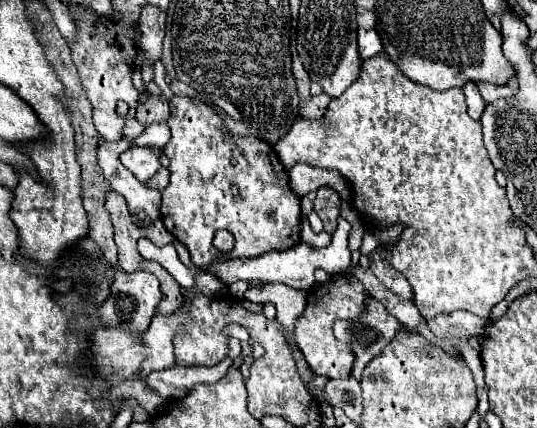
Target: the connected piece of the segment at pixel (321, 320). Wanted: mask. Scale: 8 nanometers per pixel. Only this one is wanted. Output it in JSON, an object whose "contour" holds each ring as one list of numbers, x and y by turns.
{"contour":[[347,274,331,276,327,282,313,284,307,292,307,310,303,312,303,318,297,318,295,324,295,342,305,354,305,360,309,368,325,378,349,378,355,354,349,344,343,344,333,334,333,322,337,318,359,318,365,310,367,292,363,284,357,278,349,278]]}

